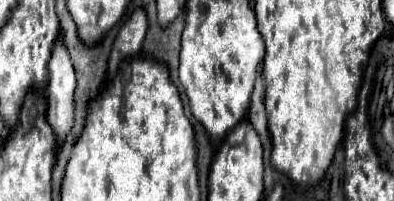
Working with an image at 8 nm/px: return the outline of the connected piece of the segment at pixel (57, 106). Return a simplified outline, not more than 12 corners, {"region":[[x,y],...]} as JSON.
{"region":[[54,42],[46,88],[48,124],[58,144],[72,128],[74,66]]}

